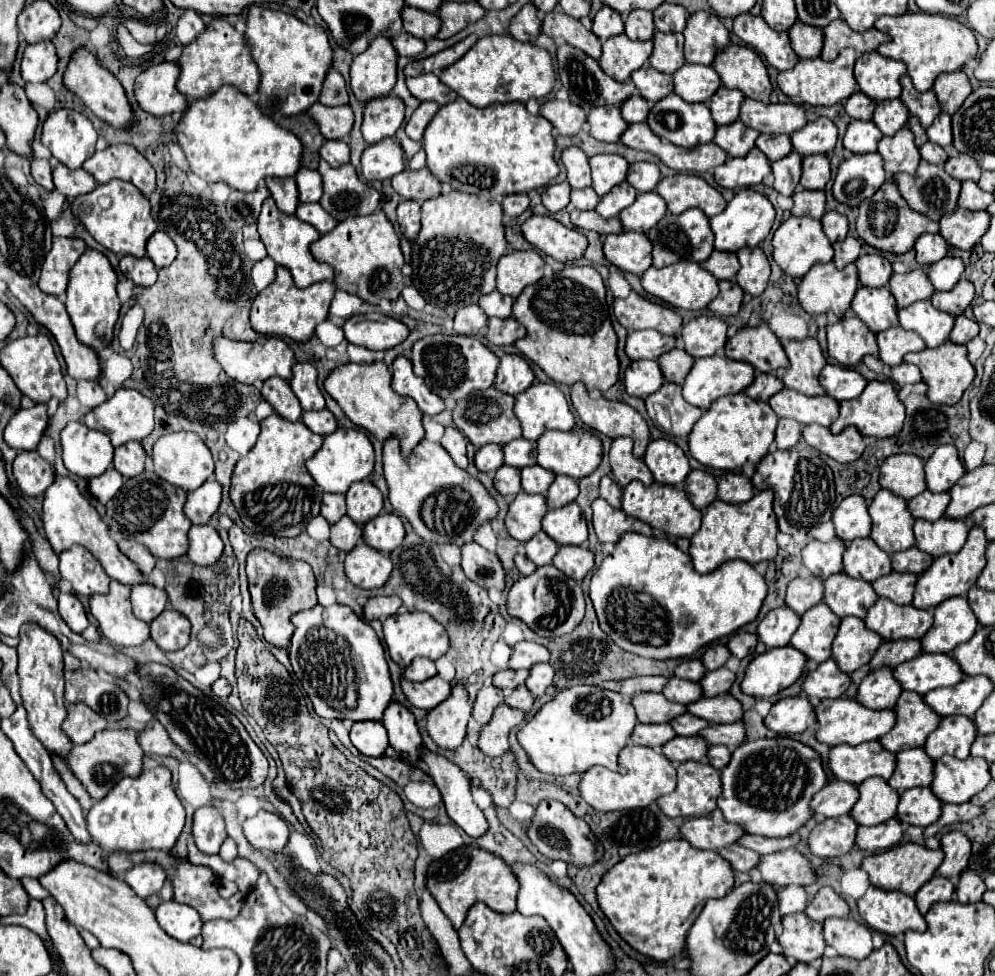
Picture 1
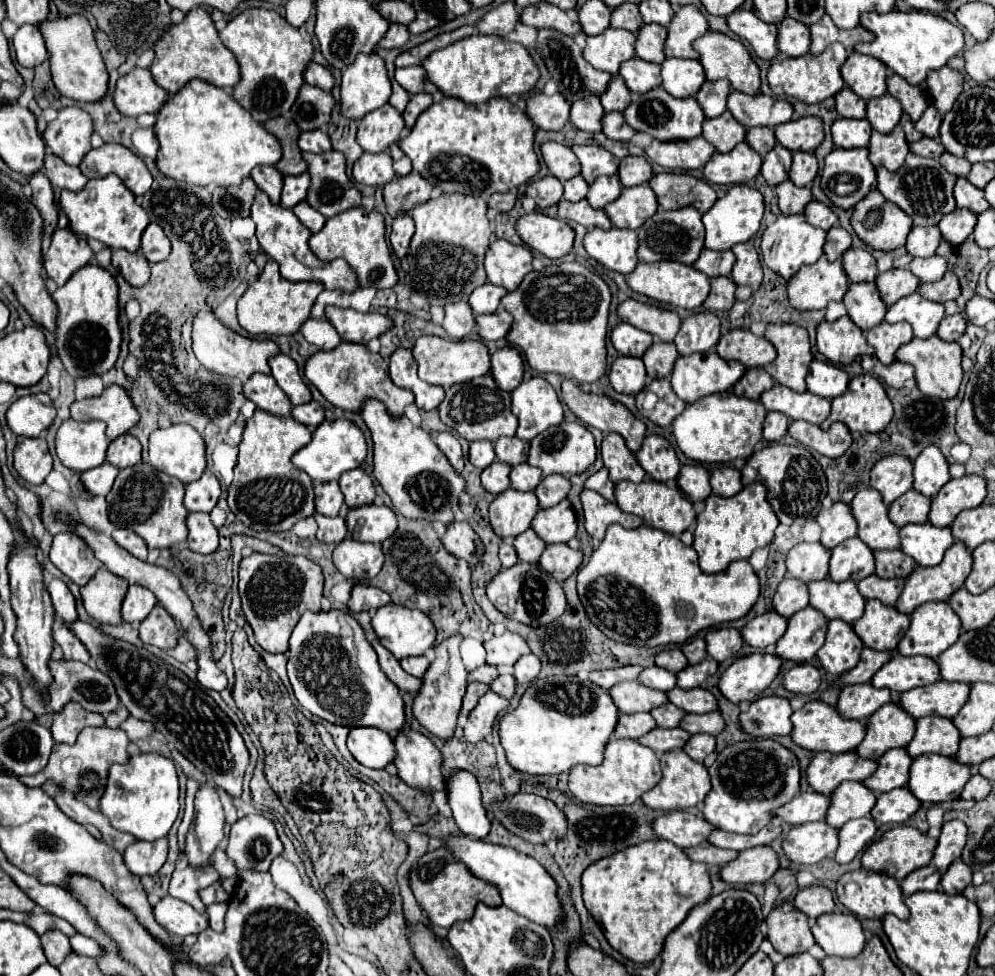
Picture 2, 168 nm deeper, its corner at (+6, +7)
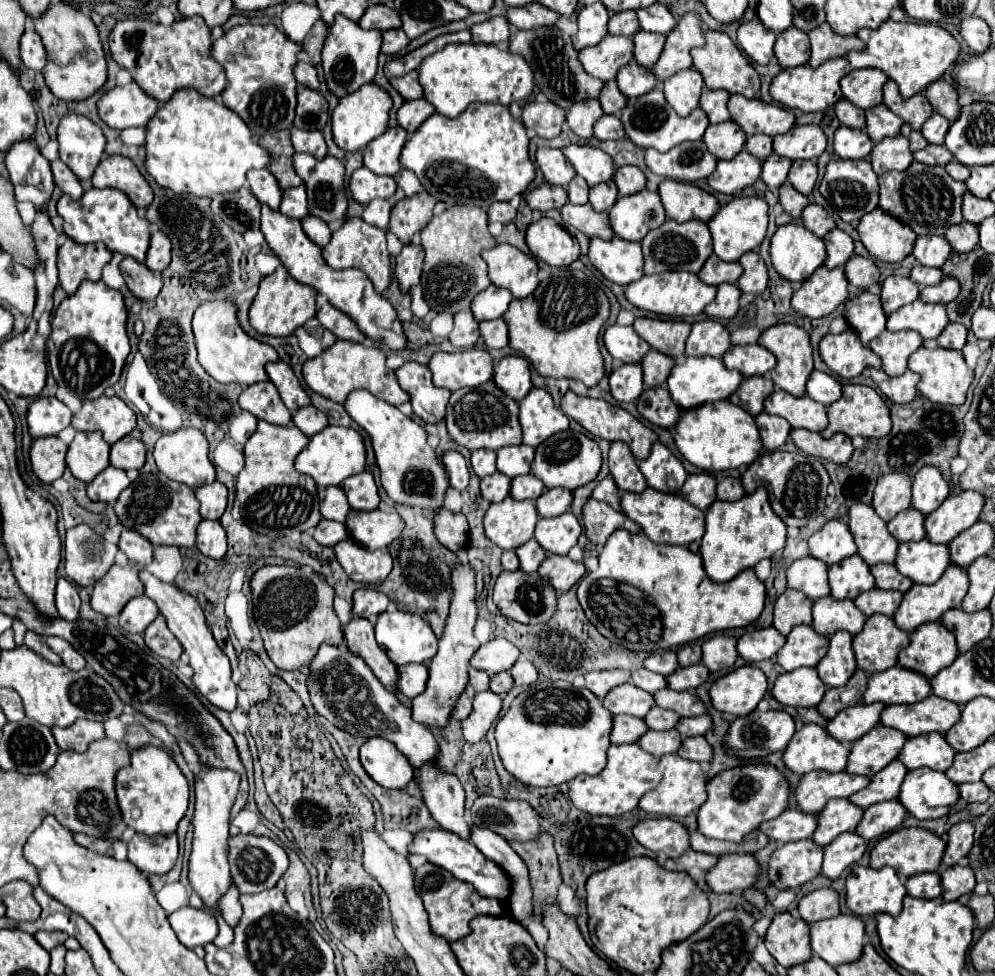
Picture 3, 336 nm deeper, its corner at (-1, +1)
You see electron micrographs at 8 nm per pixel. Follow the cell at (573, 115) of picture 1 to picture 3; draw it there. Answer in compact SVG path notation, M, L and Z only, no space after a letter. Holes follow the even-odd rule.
M528 102L522 110L522 124L540 138L556 138L564 124L564 110L552 102Z

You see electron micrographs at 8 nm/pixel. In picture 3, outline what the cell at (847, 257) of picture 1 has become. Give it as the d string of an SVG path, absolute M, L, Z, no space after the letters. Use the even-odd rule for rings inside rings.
M838 228L830 230L822 240L824 240L826 252L828 252L826 262L824 262L824 266L828 270L834 270L836 266L846 264L848 258L854 254L854 242L852 242L852 238L846 232L838 230Z

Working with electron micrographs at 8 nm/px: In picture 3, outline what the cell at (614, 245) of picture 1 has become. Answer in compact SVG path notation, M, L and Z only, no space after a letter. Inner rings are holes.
M616 236L612 240L592 238L588 258L592 266L604 274L604 278L620 286L636 282L644 274L644 260L638 242L624 242Z

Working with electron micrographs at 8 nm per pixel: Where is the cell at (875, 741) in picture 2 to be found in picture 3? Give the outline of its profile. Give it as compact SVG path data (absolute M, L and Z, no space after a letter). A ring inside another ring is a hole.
M884 726L872 728L864 738L852 744L846 772L872 778L900 754L904 742L906 738L898 730L888 730Z

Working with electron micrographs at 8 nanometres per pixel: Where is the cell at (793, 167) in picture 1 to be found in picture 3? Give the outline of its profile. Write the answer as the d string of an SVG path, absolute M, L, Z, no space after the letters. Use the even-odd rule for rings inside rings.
M770 154L770 158L766 158L762 162L762 174L760 174L760 178L764 180L764 184L768 186L770 192L776 192L786 182L790 164L792 162L788 158L780 158L778 154Z

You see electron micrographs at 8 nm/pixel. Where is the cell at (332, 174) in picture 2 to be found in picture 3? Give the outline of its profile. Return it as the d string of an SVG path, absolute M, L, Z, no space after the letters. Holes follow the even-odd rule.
M294 154L292 160L294 160L296 174L304 180L310 214L322 218L324 222L342 220L346 214L346 206L348 206L346 192L344 192L344 164L330 154L322 160L314 160L310 154Z

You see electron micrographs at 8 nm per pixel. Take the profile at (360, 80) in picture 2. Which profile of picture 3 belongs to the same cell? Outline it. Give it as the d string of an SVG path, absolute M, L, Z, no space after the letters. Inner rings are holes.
M376 84L362 86L356 94L350 94L348 98L342 98L338 102L338 106L334 108L334 112L332 112L332 136L334 136L334 142L346 152L364 150L372 138L378 138L380 134L386 132L390 108L392 108L392 100L390 100L388 92L384 92Z

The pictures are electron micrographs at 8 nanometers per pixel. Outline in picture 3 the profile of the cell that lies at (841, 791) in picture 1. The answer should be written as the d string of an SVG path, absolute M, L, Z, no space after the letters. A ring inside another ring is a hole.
M786 810L778 818L762 822L758 826L774 842L796 842L810 838L812 830L816 828L816 814L800 814L798 810Z

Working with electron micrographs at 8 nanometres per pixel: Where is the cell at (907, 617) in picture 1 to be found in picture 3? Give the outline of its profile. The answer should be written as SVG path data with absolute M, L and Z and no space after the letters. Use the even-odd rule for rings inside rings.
M874 614L866 620L862 632L854 636L854 654L858 670L874 674L892 668L900 650L904 650L908 642L910 634L898 630L890 616Z

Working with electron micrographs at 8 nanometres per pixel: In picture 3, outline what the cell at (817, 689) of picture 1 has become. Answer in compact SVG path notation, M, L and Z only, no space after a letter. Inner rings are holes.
M800 668L794 672L780 674L772 686L772 698L784 706L810 708L816 706L826 692L814 668Z

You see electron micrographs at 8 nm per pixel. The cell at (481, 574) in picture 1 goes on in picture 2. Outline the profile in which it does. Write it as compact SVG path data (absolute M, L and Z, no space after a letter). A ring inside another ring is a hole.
M467 522L449 524L441 542L447 548L447 552L451 552L455 558L469 562L471 566L477 566L483 560L485 546Z

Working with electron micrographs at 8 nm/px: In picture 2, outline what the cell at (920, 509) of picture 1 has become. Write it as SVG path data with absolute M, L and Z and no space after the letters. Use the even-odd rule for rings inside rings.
M909 490L903 496L899 496L891 506L889 506L889 518L901 528L909 522L927 522L931 508L931 498L923 496L921 492Z

